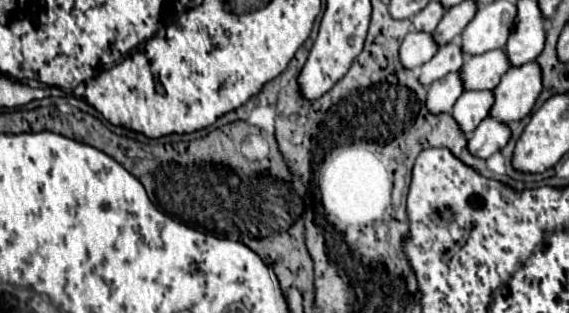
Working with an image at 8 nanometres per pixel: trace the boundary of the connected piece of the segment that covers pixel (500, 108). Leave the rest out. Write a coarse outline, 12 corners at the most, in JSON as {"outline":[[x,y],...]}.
{"outline":[[538,62],[510,68],[494,88],[490,116],[524,118],[542,92]]}

